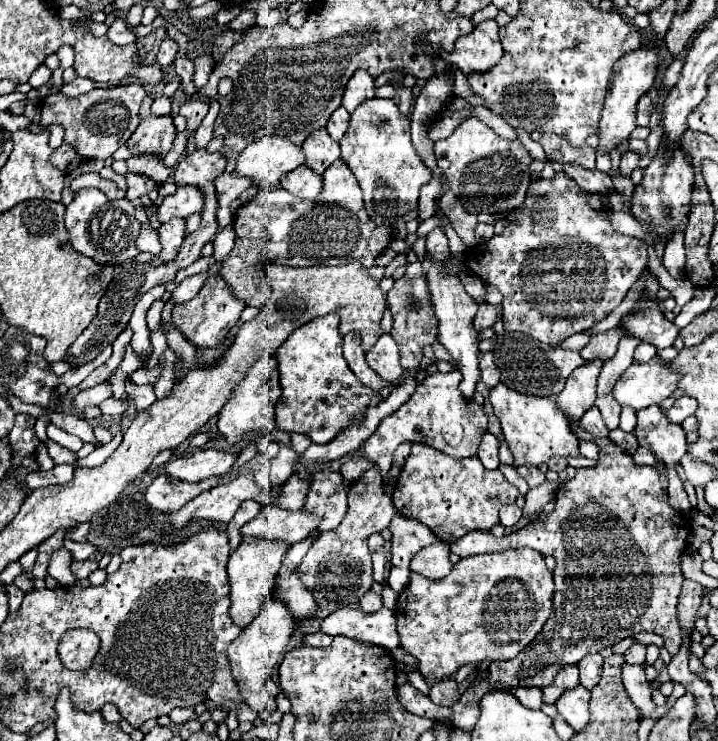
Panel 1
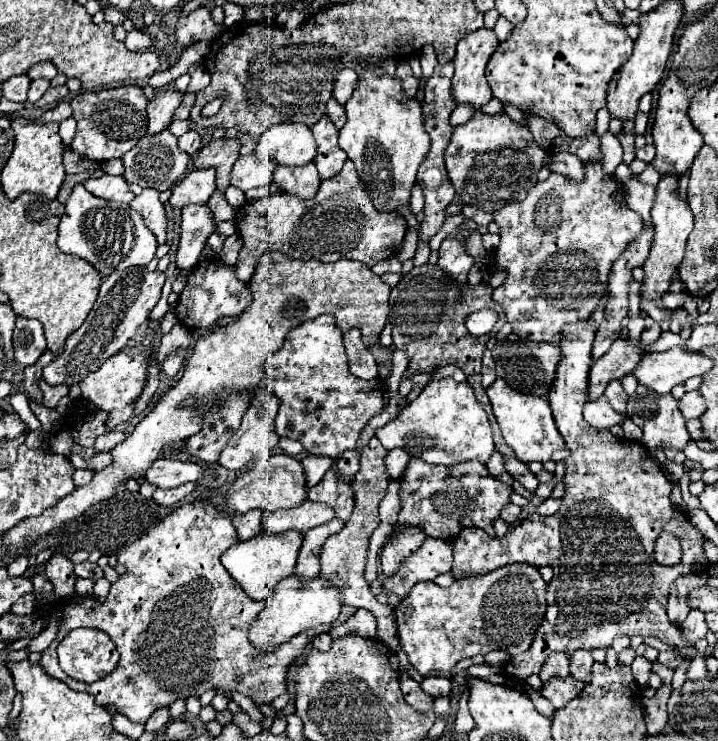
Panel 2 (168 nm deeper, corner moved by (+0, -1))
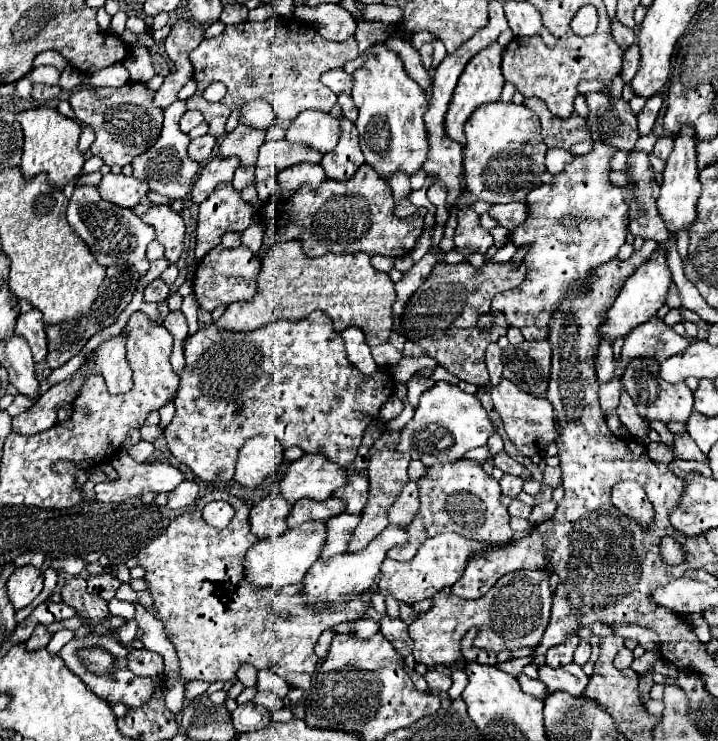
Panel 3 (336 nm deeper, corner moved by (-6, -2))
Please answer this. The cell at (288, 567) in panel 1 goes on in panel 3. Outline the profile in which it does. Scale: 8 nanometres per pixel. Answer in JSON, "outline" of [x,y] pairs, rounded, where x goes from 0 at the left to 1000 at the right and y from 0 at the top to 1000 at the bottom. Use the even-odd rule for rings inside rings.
{"outline":[[[475,691],[472,696],[461,699],[455,704],[455,731],[447,750],[461,753],[467,748],[478,748],[500,704],[503,704],[503,694],[486,694],[486,691]]]}

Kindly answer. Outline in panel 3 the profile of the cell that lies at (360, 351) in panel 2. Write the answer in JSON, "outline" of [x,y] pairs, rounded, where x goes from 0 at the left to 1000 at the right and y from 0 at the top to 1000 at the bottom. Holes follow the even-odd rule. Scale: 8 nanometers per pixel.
{"outline":[[[489,440],[489,443],[483,443],[483,445],[475,448],[475,456],[478,456],[478,462],[481,462],[481,472],[483,472],[486,489],[489,489],[503,505],[508,505],[508,507],[519,505],[519,502],[525,499],[525,491],[522,491],[517,475],[514,475],[514,467],[511,467],[511,462],[508,462],[506,448],[503,448],[500,443]]]}

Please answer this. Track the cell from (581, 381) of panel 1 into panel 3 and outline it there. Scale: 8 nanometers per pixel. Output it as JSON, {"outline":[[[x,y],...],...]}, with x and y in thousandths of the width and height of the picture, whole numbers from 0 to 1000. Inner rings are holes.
{"outline":[[[909,426],[896,440],[887,440],[868,464],[865,486],[859,489],[857,510],[862,513],[868,505],[868,494],[879,489],[879,483],[912,483],[915,489],[923,489],[935,483],[937,478],[951,475],[962,462],[946,451],[937,448],[935,440],[929,440],[921,429]]]}

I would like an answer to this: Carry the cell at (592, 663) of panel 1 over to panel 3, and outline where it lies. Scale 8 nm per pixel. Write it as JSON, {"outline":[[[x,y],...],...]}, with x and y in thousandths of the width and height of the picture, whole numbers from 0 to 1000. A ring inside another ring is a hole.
{"outline":[[[809,864],[809,869],[801,877],[801,893],[806,899],[812,899],[820,891],[820,885],[823,885],[823,869],[818,864]]]}

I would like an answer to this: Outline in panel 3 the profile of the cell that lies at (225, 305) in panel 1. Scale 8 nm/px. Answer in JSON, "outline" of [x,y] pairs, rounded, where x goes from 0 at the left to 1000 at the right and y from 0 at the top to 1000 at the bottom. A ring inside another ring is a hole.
{"outline":[[[308,329],[299,332],[277,356],[269,378],[269,391],[277,413],[288,421],[297,421],[308,410],[322,410],[333,405],[350,405],[358,397],[358,370],[364,364],[364,354],[358,345],[344,335],[311,335]]]}

